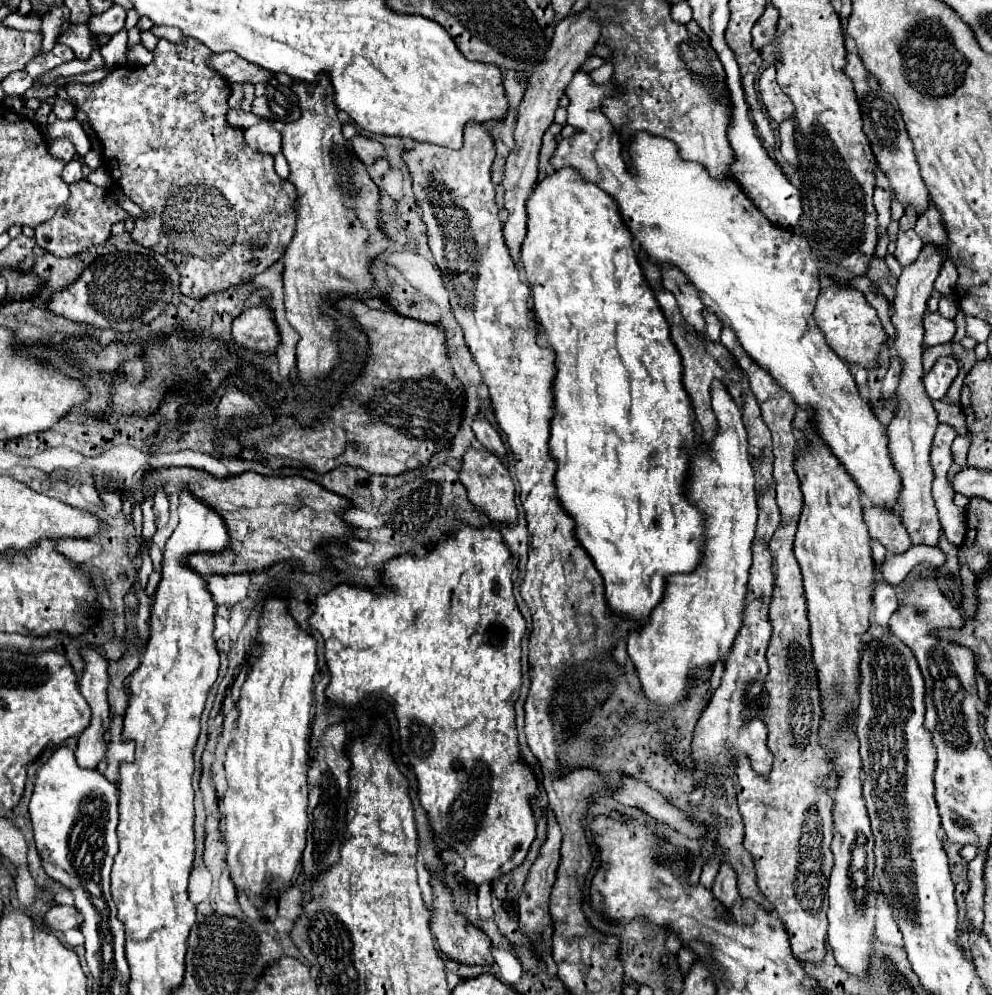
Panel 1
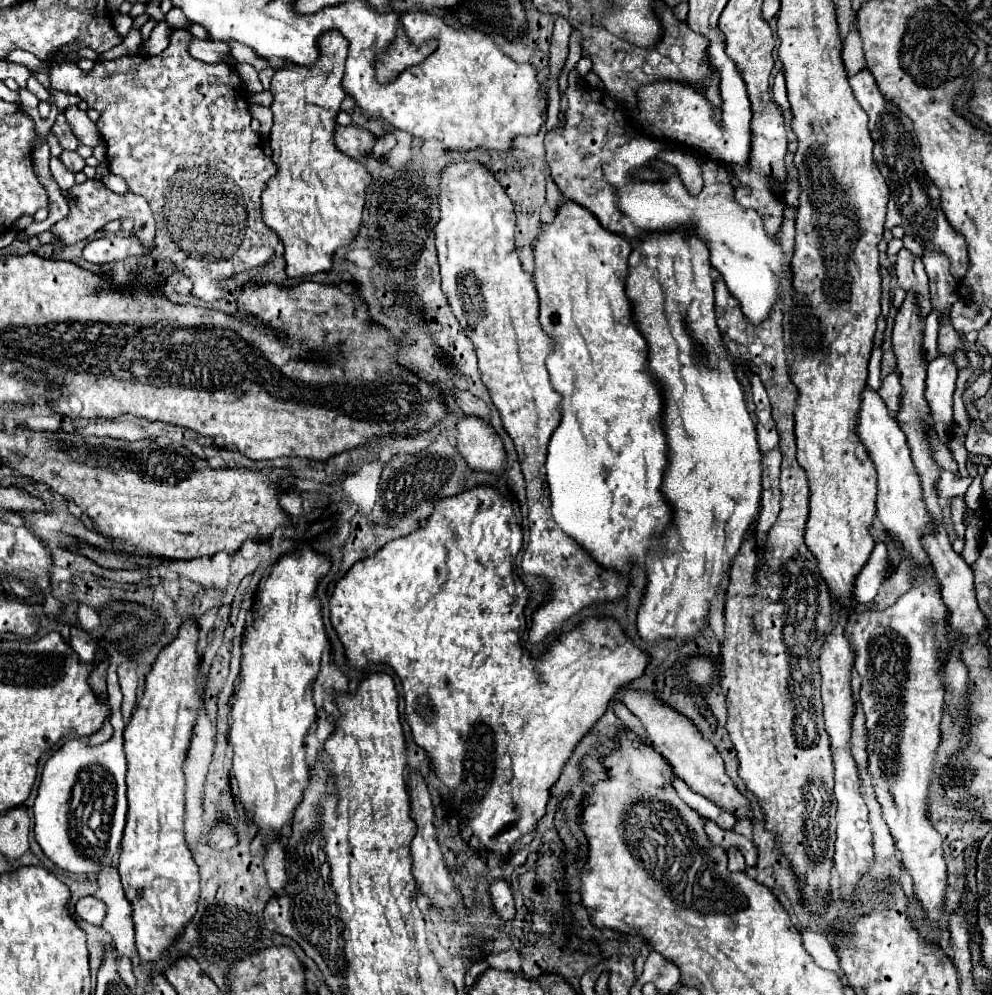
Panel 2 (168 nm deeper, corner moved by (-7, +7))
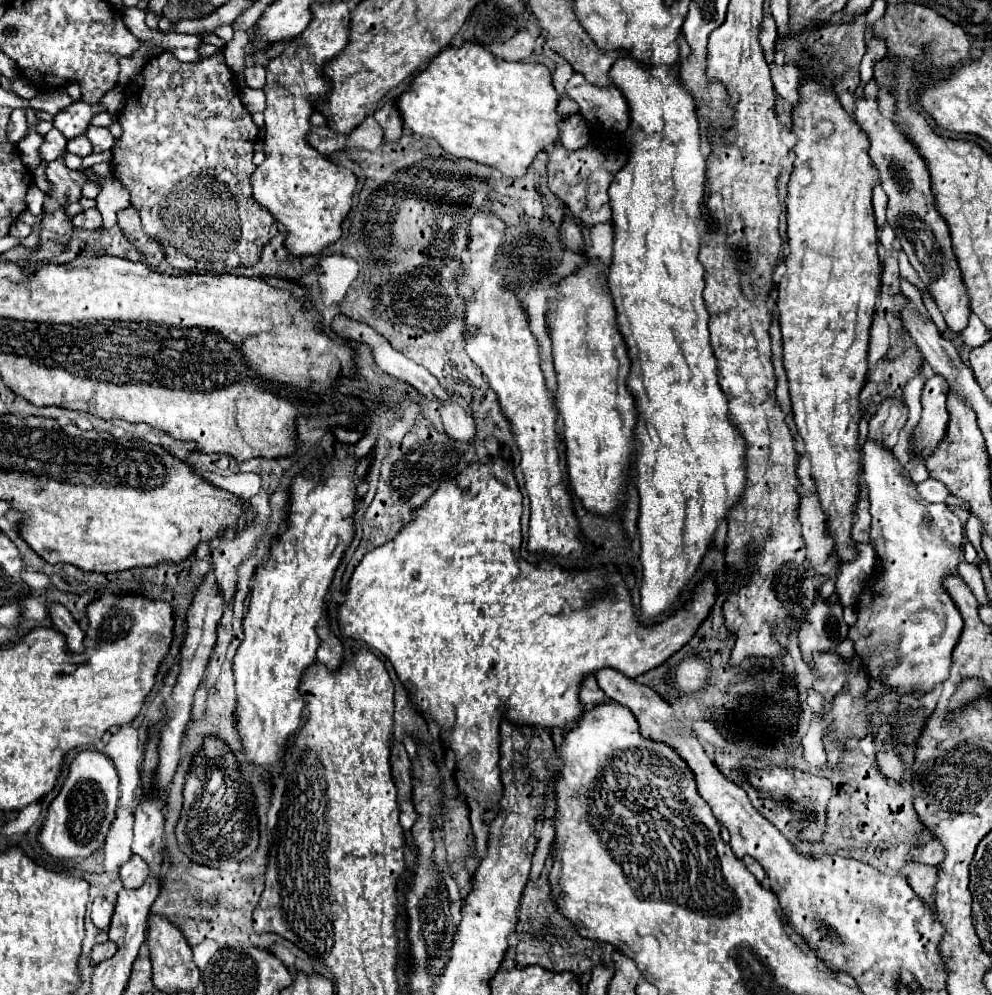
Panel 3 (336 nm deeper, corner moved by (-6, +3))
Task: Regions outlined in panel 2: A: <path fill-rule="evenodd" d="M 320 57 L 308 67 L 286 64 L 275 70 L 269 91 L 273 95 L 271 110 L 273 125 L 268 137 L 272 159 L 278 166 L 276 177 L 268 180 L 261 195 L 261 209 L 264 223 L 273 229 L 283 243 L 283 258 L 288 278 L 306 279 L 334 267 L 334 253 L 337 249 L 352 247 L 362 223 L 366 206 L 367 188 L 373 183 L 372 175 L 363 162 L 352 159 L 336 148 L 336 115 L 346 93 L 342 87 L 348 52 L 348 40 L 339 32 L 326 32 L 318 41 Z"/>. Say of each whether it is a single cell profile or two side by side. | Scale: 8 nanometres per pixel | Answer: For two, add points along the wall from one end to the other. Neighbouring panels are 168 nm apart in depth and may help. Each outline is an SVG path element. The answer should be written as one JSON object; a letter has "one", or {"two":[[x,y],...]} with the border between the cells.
{"A":"one"}

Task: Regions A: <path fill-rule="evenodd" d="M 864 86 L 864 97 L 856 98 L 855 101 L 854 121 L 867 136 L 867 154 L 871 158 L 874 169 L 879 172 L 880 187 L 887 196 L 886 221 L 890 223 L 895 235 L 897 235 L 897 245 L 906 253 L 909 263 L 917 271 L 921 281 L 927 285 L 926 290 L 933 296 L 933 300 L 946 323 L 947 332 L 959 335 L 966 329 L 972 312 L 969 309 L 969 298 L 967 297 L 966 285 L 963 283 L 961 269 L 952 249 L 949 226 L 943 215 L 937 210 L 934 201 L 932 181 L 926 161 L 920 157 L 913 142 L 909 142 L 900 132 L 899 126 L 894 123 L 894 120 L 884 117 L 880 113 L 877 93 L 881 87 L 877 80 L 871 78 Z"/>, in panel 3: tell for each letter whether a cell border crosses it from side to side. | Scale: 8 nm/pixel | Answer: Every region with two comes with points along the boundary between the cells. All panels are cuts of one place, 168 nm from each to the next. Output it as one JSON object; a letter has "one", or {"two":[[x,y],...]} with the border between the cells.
{"A":"one"}

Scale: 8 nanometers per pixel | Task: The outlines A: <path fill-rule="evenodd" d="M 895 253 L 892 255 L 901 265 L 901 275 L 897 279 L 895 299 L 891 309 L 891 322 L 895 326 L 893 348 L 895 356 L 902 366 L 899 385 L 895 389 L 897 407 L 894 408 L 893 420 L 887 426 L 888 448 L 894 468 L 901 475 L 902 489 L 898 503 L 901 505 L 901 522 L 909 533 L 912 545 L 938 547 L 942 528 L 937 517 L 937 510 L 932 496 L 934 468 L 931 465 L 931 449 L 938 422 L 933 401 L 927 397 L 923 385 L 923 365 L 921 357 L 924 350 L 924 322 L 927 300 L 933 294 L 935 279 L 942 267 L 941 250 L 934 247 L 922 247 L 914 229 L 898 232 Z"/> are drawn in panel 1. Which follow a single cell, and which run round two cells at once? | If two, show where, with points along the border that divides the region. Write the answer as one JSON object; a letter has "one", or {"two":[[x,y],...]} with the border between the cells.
{"A":{"two":[[922,247],[917,258],[907,266],[902,267]]}}

